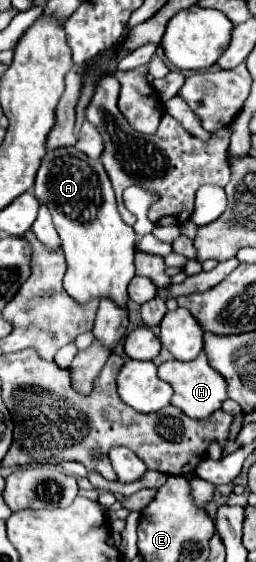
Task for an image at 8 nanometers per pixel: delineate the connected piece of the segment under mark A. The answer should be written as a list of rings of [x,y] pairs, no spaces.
[[[62,147],[46,153],[36,175],[34,195],[42,199],[54,219],[66,255],[64,289],[76,303],[92,299],[110,299],[120,309],[128,309],[128,283],[134,277],[136,233],[116,211],[112,183],[100,163],[74,147]]]

